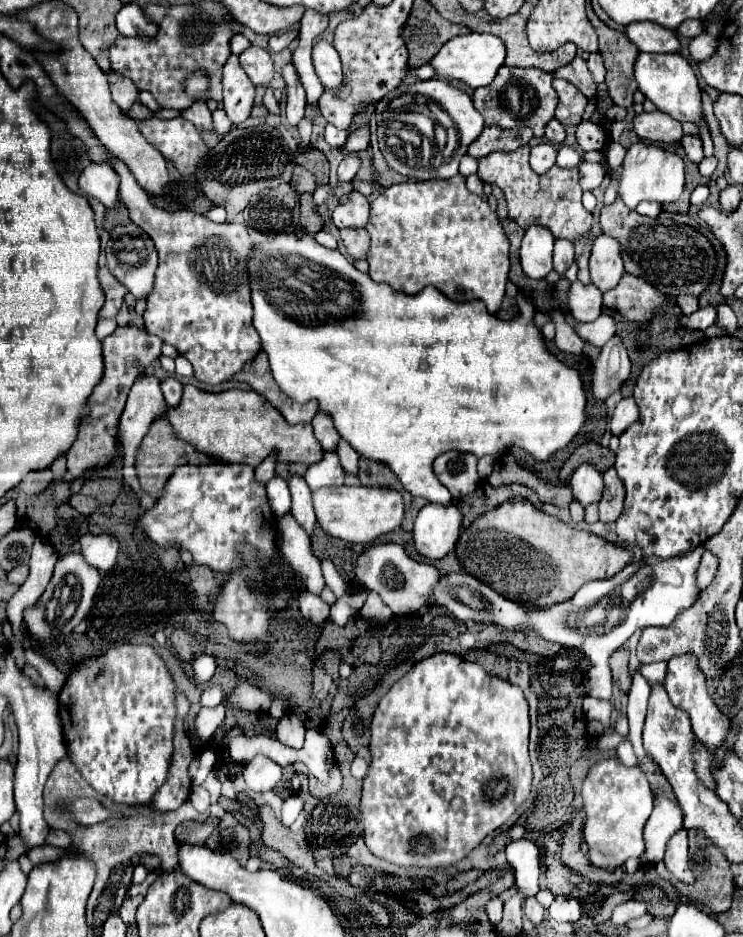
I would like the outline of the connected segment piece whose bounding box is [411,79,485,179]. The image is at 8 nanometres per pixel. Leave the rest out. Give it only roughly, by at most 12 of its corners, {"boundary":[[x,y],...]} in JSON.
{"boundary":[[441,79],[419,81],[411,91],[435,99],[455,121],[459,147],[447,163],[447,179],[483,131],[485,119],[471,97]]}

